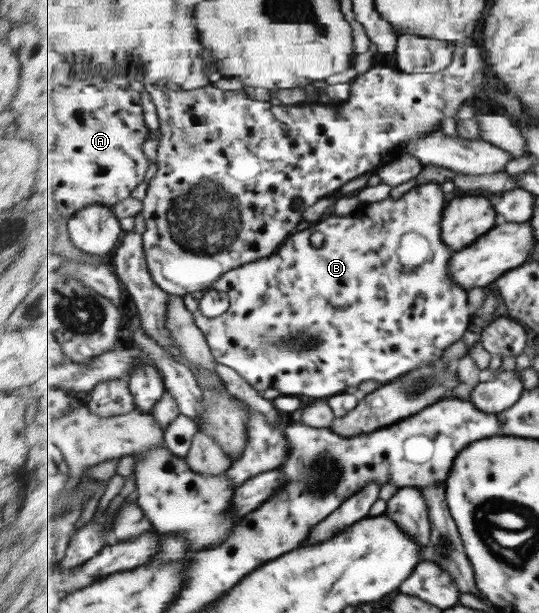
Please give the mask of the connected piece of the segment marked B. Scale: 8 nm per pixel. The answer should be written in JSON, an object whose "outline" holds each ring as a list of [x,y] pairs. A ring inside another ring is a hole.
{"outline":[[[432,182],[415,186],[396,200],[389,196],[380,202],[362,203],[348,216],[329,216],[312,225],[305,225],[300,230],[301,233],[299,231],[293,233],[293,237],[289,237],[289,241],[285,241],[285,245],[273,257],[269,257],[265,261],[257,261],[253,265],[245,265],[233,273],[227,273],[225,277],[221,277],[221,281],[215,281],[217,285],[213,283],[211,289],[205,288],[195,293],[189,293],[184,296],[185,305],[193,314],[195,323],[207,337],[215,361],[235,369],[236,373],[239,373],[250,385],[253,385],[254,389],[261,393],[265,389],[276,388],[282,395],[301,396],[304,399],[305,397],[329,399],[329,397],[345,393],[347,387],[358,387],[365,381],[377,381],[380,385],[393,384],[393,381],[399,380],[405,374],[411,374],[414,370],[443,359],[446,349],[462,339],[472,323],[473,314],[467,305],[467,290],[461,284],[457,284],[449,272],[451,257],[455,251],[445,244],[441,233],[441,221],[443,221],[447,205],[447,197],[441,191],[441,184]],[[313,233],[323,235],[320,247],[315,247],[315,243],[311,239]],[[215,289],[228,294],[229,308],[220,316],[205,317],[199,311],[201,297],[210,295],[215,292]]]}

